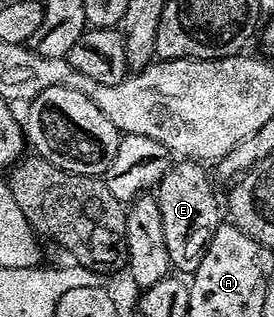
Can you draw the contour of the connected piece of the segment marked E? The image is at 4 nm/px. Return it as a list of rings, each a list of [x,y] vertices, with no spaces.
[[[179,158],[171,162],[156,188],[160,225],[164,225],[164,246],[168,249],[171,268],[178,273],[192,273],[204,261],[204,253],[220,222],[218,199],[210,175],[202,167],[205,166],[197,159]]]

